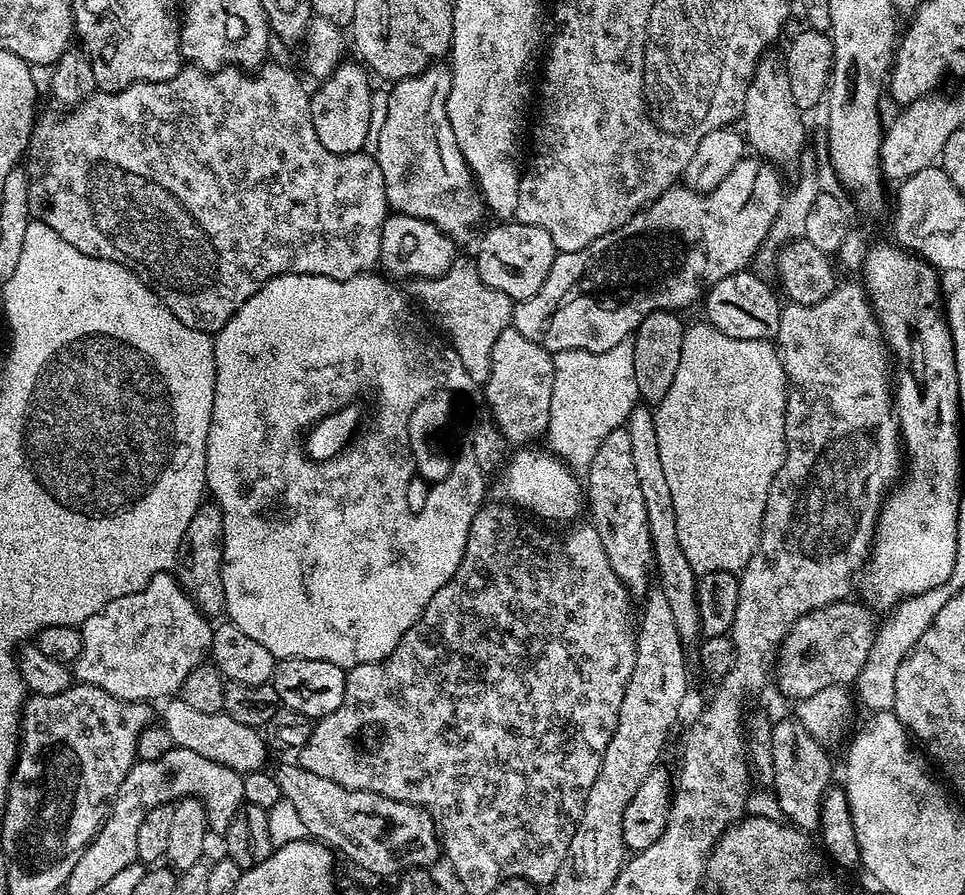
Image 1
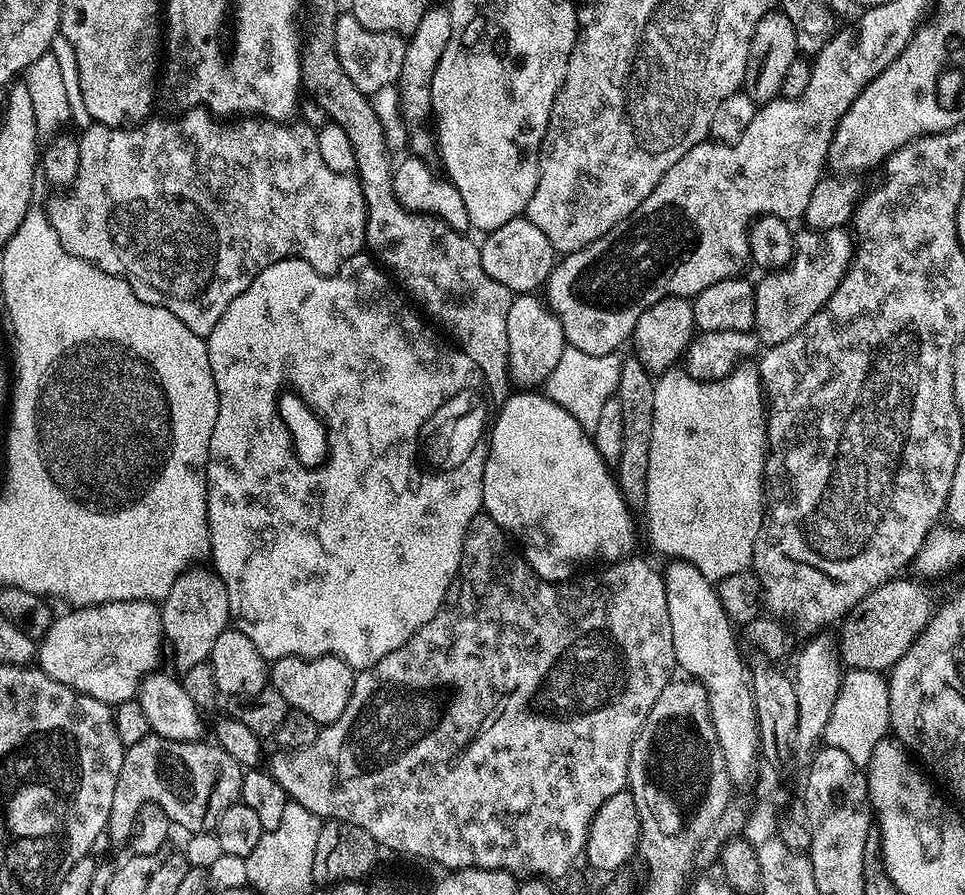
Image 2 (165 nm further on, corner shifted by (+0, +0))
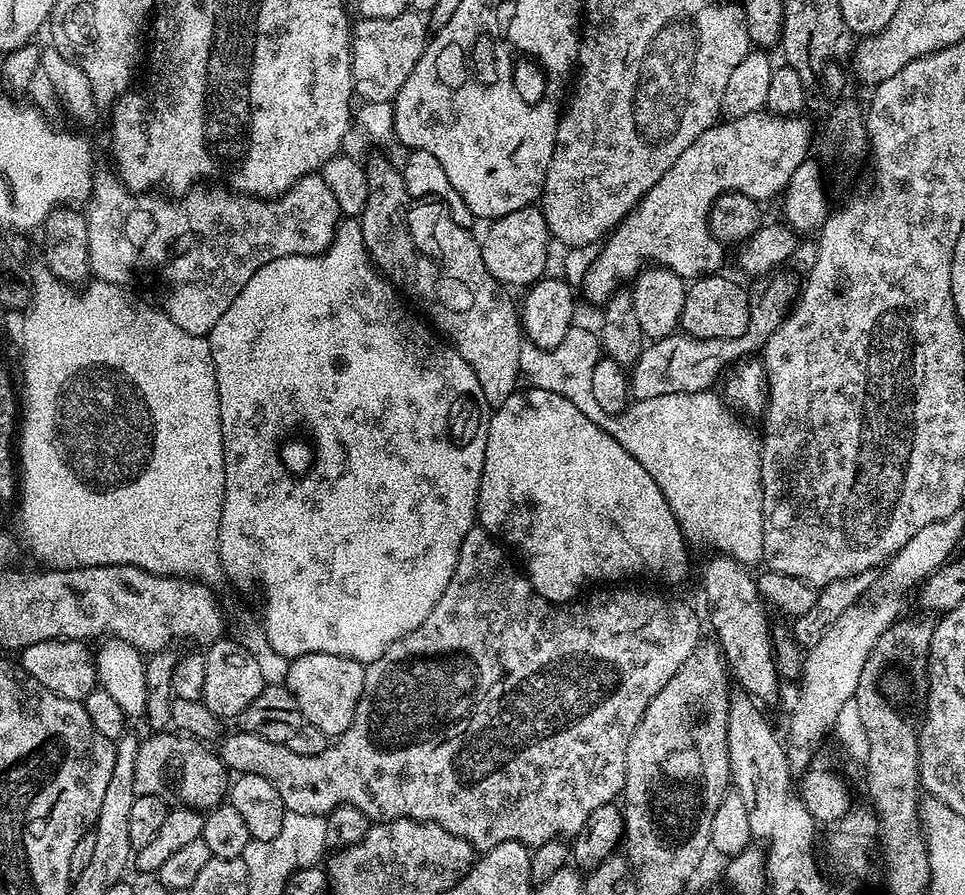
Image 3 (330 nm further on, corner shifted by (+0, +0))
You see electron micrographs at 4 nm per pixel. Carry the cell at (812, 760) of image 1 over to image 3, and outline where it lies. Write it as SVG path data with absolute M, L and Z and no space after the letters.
M716 554L713 557L713 560L708 560L704 564L704 592L708 595L708 616L712 619L713 630L716 631L715 643L720 645L735 683L737 680L740 683L737 685L757 701L772 700L780 688L782 677L776 670L776 653L772 650L773 629L768 626L768 618L764 614L766 605L760 599L760 591L756 588L753 573L748 573L751 571L732 556Z

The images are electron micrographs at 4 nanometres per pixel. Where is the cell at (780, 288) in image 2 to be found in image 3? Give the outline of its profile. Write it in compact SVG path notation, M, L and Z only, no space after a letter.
M774 272L764 282L764 288L749 295L751 302L750 322L747 332L738 338L698 339L681 332L666 338L651 341L645 345L641 356L631 367L629 373L629 393L635 401L661 397L662 394L698 393L709 391L728 367L759 353L770 334L780 328L781 323L791 311L798 296L798 280L786 274Z

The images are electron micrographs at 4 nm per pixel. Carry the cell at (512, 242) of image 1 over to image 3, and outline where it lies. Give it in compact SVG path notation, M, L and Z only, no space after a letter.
M529 206L522 210L514 210L514 214L506 214L491 221L487 228L488 233L480 240L480 253L482 262L486 262L486 270L490 270L497 284L513 284L514 287L523 289L535 284L545 275L550 233L546 218L539 207Z

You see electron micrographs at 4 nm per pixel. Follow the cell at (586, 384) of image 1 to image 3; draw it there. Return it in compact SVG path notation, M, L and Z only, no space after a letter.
M574 326L566 338L562 338L562 342L553 348L542 348L525 342L519 351L519 364L521 375L531 387L548 390L550 394L562 394L562 398L577 406L594 426L610 434L627 453L642 463L646 474L658 482L658 490L662 490L689 545L705 544L708 548L716 548L712 550L717 553L732 556L739 564L759 565L764 559L764 515L760 485L760 445L757 437L752 437L742 425L736 424L737 417L730 411L729 405L717 393L716 397L712 390L662 394L661 397L635 401L615 413L604 410L593 395L594 366L598 365L601 357L599 335L592 334L588 340L587 334L579 332L579 327Z

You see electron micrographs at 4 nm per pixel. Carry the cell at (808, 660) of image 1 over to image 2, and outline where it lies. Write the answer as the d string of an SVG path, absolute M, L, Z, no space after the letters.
M897 578L878 586L858 606L844 617L838 640L838 656L845 669L868 668L870 671L887 673L900 661L902 654L910 650L912 643L922 634L930 619L928 596L920 584Z

